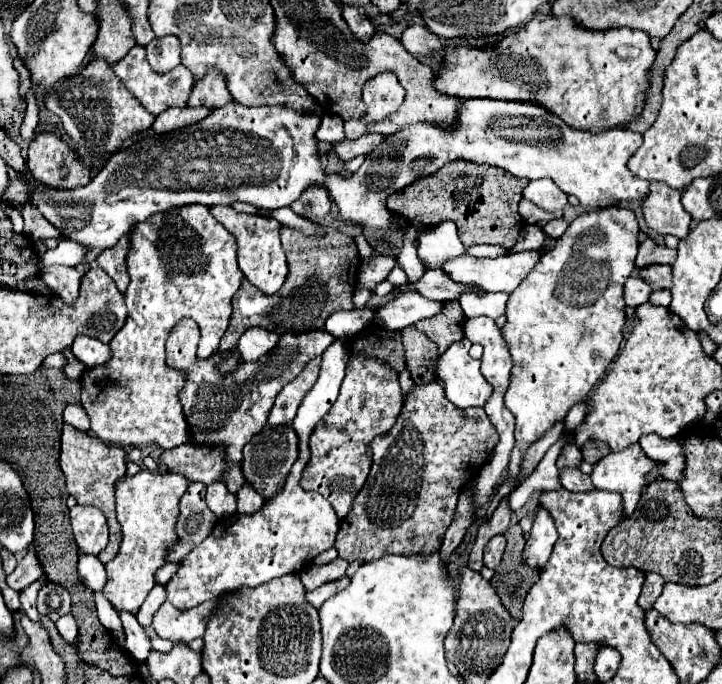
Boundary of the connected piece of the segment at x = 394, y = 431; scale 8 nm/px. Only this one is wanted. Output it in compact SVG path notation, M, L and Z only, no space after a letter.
M439 382L415 386L407 396L395 426L387 434L381 434L371 442L371 474L363 490L355 496L349 516L341 520L341 530L335 540L339 556L347 562L375 562L389 554L429 556L431 552L437 552L441 548L443 532L453 520L455 506L463 488L467 488L479 476L497 444L497 428L489 422L483 408L455 408L455 404L447 400L445 390Z

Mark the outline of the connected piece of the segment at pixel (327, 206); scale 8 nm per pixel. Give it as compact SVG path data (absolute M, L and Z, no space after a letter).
M313 186L313 188L307 188L297 202L291 204L291 210L307 220L321 222L331 212L331 200L325 188Z

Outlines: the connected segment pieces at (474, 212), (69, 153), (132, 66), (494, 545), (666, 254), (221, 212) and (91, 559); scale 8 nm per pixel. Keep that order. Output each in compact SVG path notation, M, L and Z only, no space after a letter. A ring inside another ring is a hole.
M453 160L445 164L439 172L415 180L405 190L391 194L387 198L387 208L401 216L407 224L419 224L423 230L441 224L443 220L453 220L459 230L459 238L465 246L481 242L497 242L513 248L525 226L517 204L523 198L523 188L529 184L527 178L511 176L509 172L491 168L487 164L471 164L469 160ZM481 176L481 184L477 184Z
M37 134L31 140L27 168L35 180L49 188L71 190L89 182L89 170L77 160L73 150L55 134Z
M133 46L123 60L113 64L113 70L115 70L117 78L129 88L129 92L153 116L161 114L167 108L185 108L187 106L187 100L189 100L189 94L191 94L191 88L193 88L193 76L191 76L191 72L183 64L179 64L177 68L173 68L167 74L153 72L149 62L147 62L147 58L145 58L145 48L143 46Z
M495 536L489 540L489 544L485 546L485 556L483 562L487 568L497 568L501 558L505 552L505 536Z
M645 238L639 244L639 262L637 270L643 270L653 264L673 264L677 256L677 250L671 250L667 246L657 246L651 238Z
M211 206L211 214L237 238L239 268L245 272L247 280L263 292L277 292L283 286L287 276L287 262L285 262L285 252L281 248L281 236L279 236L281 222L267 216L241 214L229 206Z
M79 554L79 580L91 588L93 592L103 592L103 584L107 582L107 574L105 574L105 566L99 564L97 556L89 556L89 554Z

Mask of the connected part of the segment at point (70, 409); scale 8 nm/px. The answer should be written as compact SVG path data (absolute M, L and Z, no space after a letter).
M67 406L63 412L63 418L67 424L75 426L77 430L90 431L90 419L83 406Z

